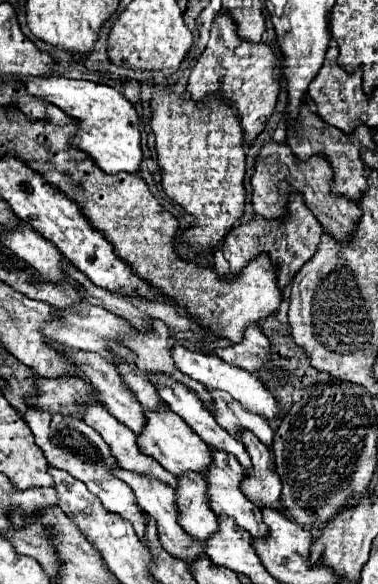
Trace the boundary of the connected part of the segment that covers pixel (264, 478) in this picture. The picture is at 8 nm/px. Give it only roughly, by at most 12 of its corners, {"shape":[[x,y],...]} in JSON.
{"shape":[[243,432],[253,474],[243,494],[281,514],[281,480],[271,450]]}

